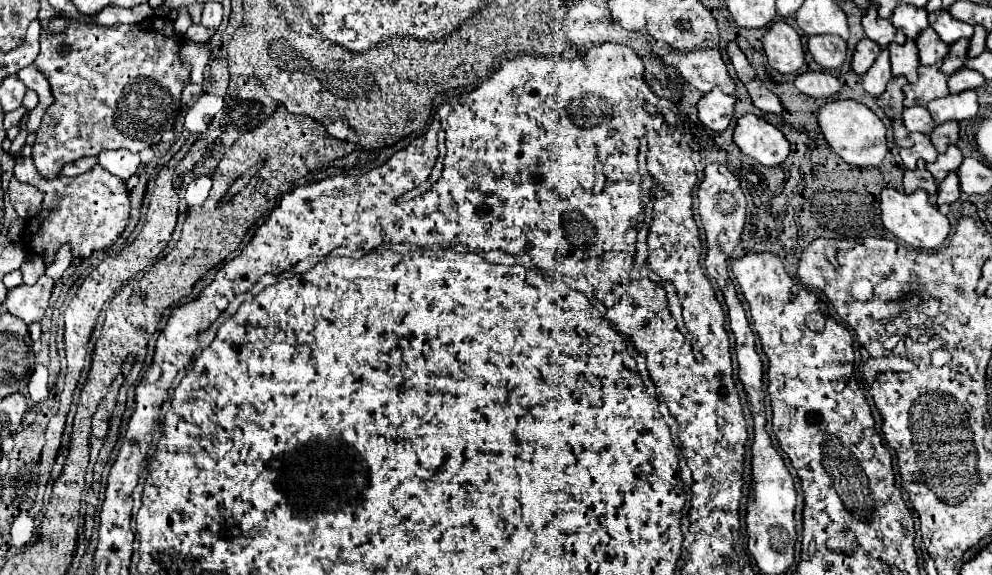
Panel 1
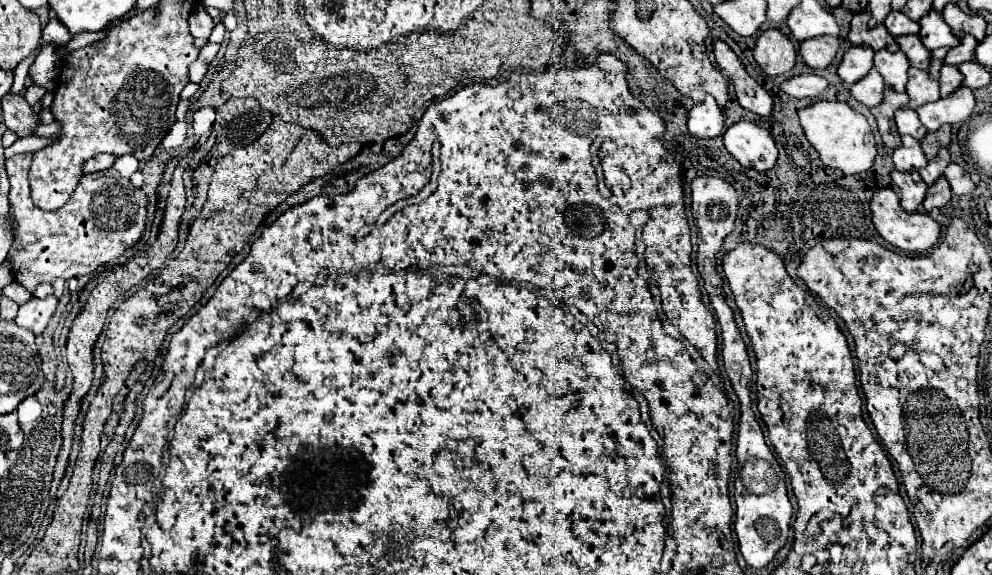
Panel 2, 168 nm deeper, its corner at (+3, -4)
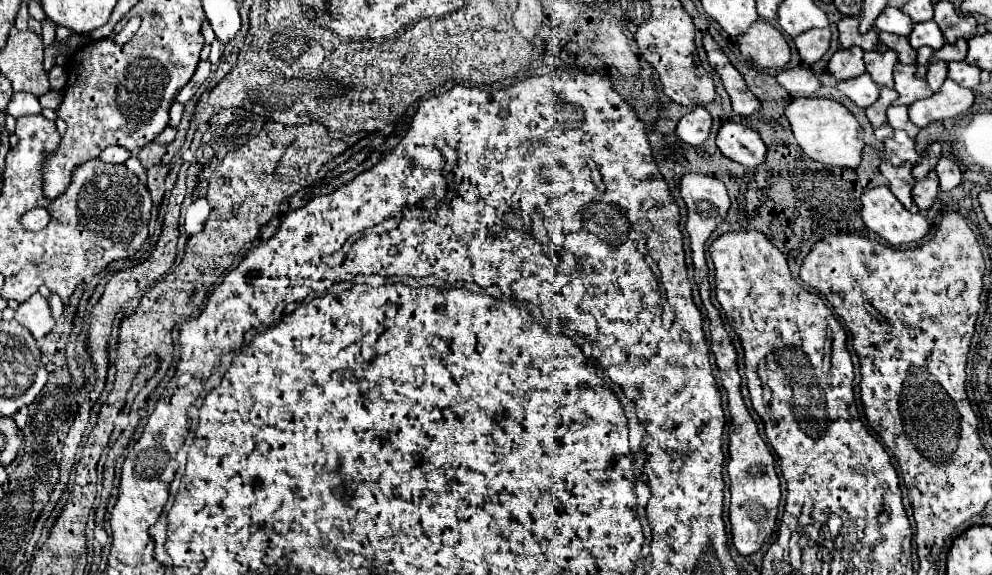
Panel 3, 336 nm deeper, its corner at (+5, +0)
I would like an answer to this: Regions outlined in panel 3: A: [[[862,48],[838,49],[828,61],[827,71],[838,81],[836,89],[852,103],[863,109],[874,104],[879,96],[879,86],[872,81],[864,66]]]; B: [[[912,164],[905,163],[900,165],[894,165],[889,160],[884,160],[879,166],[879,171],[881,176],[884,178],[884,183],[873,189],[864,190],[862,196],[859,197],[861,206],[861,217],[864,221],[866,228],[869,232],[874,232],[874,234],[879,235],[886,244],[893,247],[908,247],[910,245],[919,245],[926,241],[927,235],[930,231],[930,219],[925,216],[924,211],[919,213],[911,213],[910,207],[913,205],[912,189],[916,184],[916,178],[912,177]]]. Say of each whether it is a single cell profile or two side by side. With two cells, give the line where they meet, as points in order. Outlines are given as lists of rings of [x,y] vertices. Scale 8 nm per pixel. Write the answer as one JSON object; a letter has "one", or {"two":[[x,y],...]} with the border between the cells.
{"A":{"two":[[865,72],[859,76],[838,81]]},"B":{"two":[[885,181],[896,199],[909,209]]}}

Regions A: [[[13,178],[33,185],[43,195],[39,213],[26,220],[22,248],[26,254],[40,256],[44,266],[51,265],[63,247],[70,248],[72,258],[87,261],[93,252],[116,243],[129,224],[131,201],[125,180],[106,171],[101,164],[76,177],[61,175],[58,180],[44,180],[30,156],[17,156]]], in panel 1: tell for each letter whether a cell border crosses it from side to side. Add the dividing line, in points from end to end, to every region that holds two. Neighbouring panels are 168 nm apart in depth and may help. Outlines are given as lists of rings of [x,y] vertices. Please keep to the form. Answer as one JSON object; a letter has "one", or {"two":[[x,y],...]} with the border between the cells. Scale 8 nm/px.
{"A":"one"}

